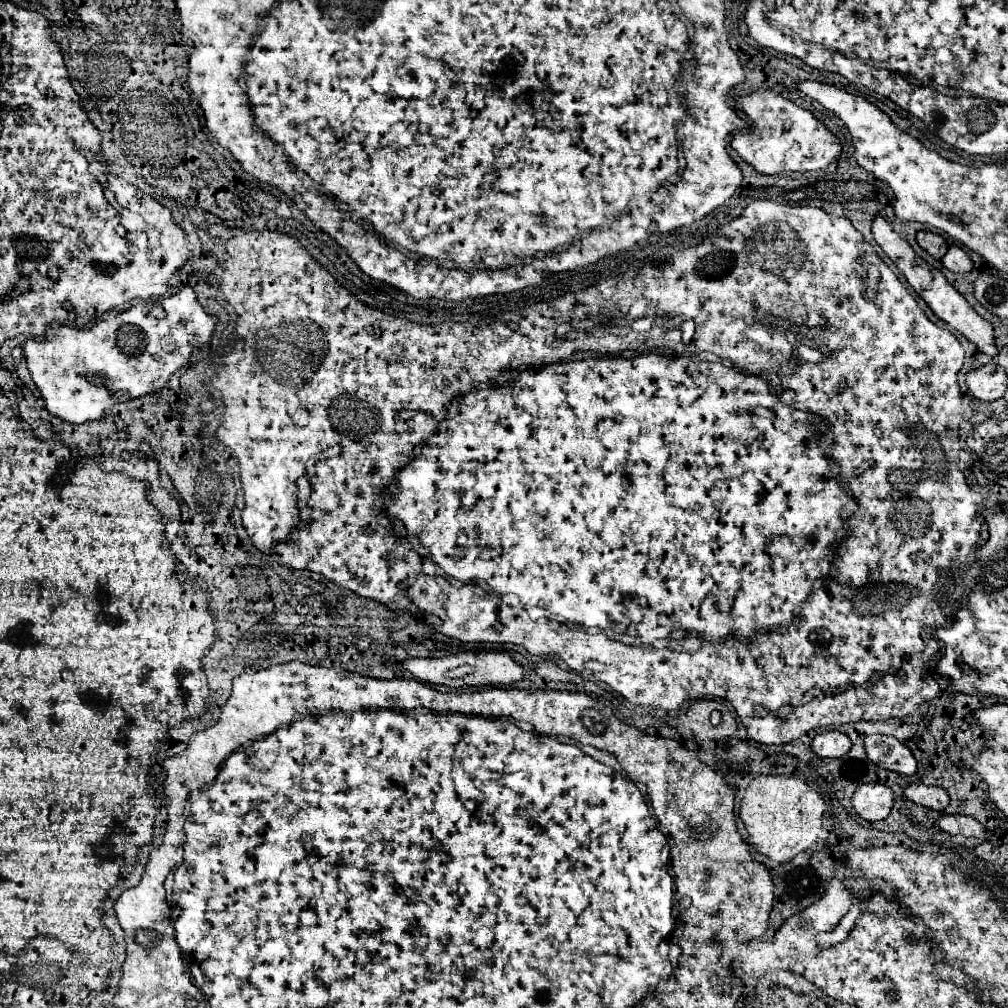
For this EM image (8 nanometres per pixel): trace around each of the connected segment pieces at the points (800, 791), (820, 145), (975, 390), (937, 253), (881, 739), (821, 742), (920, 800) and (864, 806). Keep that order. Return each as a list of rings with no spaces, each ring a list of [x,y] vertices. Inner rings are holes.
[[[759,775],[749,783],[745,791],[739,817],[749,831],[749,841],[759,849],[759,853],[783,863],[791,861],[799,853],[801,829],[805,829],[801,841],[811,843],[813,839],[819,839],[823,811],[825,801],[821,799],[821,795],[801,779],[787,775]]]
[[[755,91],[747,97],[741,97],[737,101],[737,107],[753,121],[755,129],[747,135],[733,137],[731,147],[759,173],[779,175],[789,171],[817,171],[831,165],[841,153],[839,141],[825,129],[819,119],[775,91]]]
[[[995,363],[975,369],[965,375],[969,393],[981,401],[995,401],[1007,391],[1007,373]]]
[[[917,231],[917,243],[923,247],[933,259],[941,259],[947,253],[947,243],[941,235],[929,233],[929,231]]]
[[[867,735],[865,737],[867,757],[887,771],[913,775],[917,771],[917,761],[907,745],[887,735]]]
[[[829,731],[829,733],[819,733],[815,735],[811,749],[819,755],[819,757],[829,757],[829,759],[839,759],[843,755],[847,755],[847,751],[851,749],[851,741],[847,735],[839,733],[839,731]]]
[[[909,785],[905,787],[903,795],[907,799],[911,799],[917,805],[935,809],[935,811],[943,811],[949,805],[949,795],[945,789],[941,787],[927,787],[927,785]]]
[[[865,783],[855,791],[853,807],[865,821],[881,821],[893,807],[893,791],[883,783]]]

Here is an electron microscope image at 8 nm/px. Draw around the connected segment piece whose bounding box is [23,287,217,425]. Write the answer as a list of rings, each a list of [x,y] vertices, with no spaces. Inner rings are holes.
[[[183,287],[163,301],[137,303],[127,311],[101,319],[91,329],[75,329],[69,325],[49,327],[43,341],[27,339],[23,351],[29,373],[41,391],[47,411],[79,425],[89,419],[101,419],[103,413],[115,403],[123,403],[125,399],[135,399],[163,389],[169,377],[189,361],[191,351],[211,339],[215,325],[217,317],[203,311],[191,287]]]

